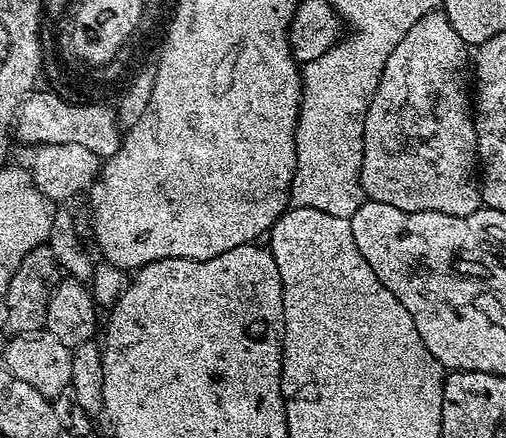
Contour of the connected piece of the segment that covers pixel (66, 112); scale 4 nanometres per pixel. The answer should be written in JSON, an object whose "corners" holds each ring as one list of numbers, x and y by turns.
{"corners":[[35,90,31,92,29,100,22,106,21,112,18,114,16,121,16,136,23,140,29,146,37,146,40,144,79,144,80,146,88,146,88,150,92,150,99,158,105,158,116,154,116,150,122,144,124,132,119,125,117,112,110,115,104,108,73,108,68,102,59,98,57,91,41,92]]}

